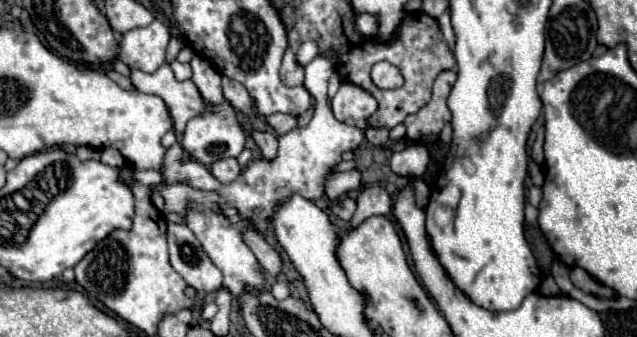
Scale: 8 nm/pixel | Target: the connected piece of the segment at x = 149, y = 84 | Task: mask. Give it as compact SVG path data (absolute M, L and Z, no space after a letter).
M162 64L156 72L148 74L142 70L132 68L130 80L136 90L146 94L156 94L164 100L164 104L170 110L170 116L174 120L174 128L178 138L184 132L184 126L190 118L198 116L204 108L204 102L200 98L198 88L192 80L176 80L170 64Z

